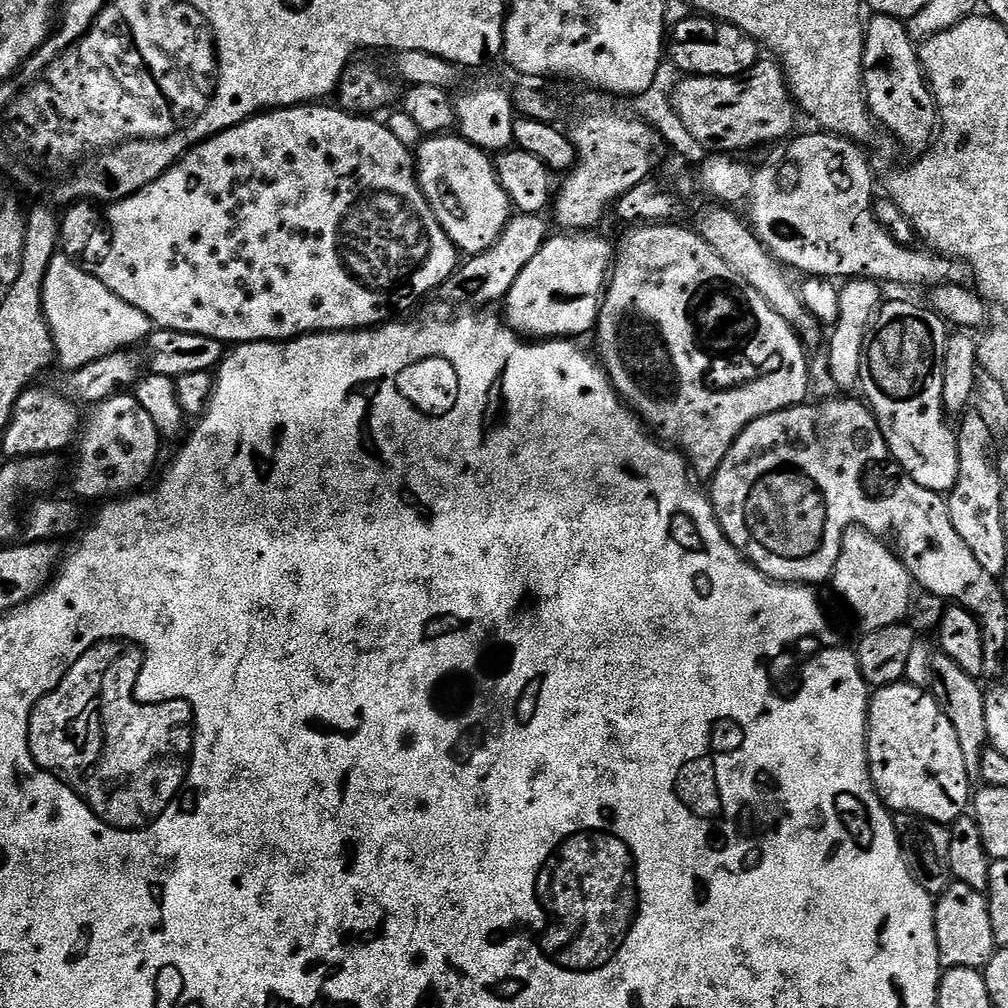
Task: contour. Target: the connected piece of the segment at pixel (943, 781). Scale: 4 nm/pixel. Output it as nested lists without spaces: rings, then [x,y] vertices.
[[[899,682],[877,687],[871,693],[868,702],[868,769],[881,802],[893,813],[909,812],[923,820],[948,826],[965,815],[969,807],[970,773],[962,758],[962,746],[958,746],[958,734],[954,734],[950,718],[946,718],[942,706],[927,687]]]

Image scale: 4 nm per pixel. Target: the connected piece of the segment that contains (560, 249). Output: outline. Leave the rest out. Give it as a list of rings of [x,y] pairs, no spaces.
[[[596,234],[549,235],[544,245],[526,262],[526,270],[518,274],[514,286],[503,301],[503,315],[507,323],[524,338],[554,340],[557,338],[580,338],[583,332],[591,333],[596,327],[596,315],[600,312],[600,301],[604,298],[606,277],[614,263],[613,241],[603,240]]]

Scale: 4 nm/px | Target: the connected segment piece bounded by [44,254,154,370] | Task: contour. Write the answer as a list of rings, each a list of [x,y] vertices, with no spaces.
[[[63,254],[56,255],[46,270],[44,317],[56,343],[58,362],[68,370],[81,368],[111,352],[131,349],[139,340],[145,341],[154,328],[152,319],[142,310],[122,302],[118,294],[106,290],[98,278],[83,272]]]

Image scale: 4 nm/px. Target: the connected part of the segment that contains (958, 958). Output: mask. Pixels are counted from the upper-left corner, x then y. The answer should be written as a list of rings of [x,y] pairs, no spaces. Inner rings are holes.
[[[952,882],[940,893],[935,905],[934,930],[941,965],[944,968],[983,969],[998,947],[994,926],[990,926],[987,895],[965,884]]]

